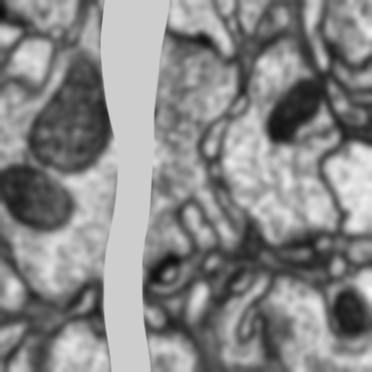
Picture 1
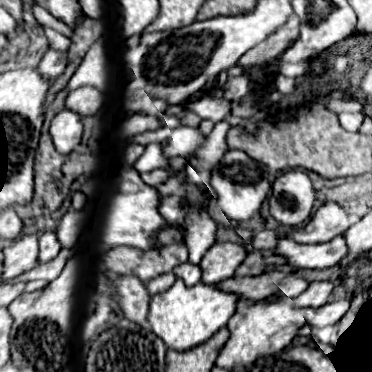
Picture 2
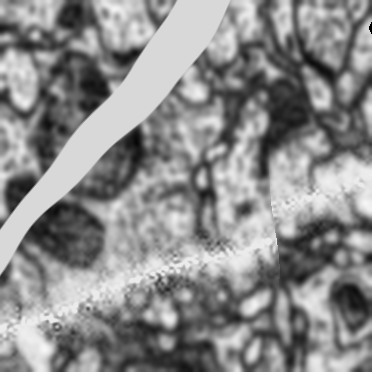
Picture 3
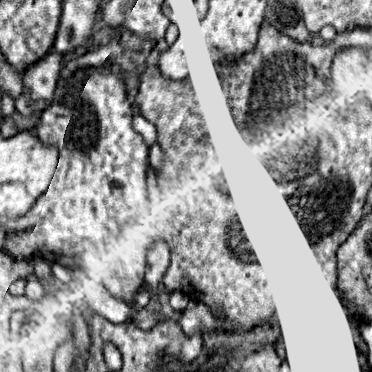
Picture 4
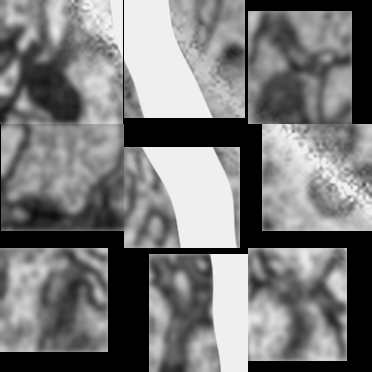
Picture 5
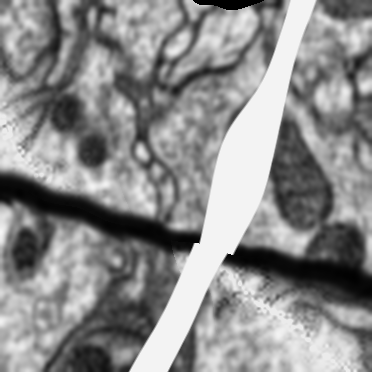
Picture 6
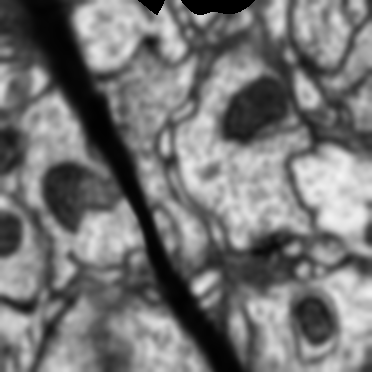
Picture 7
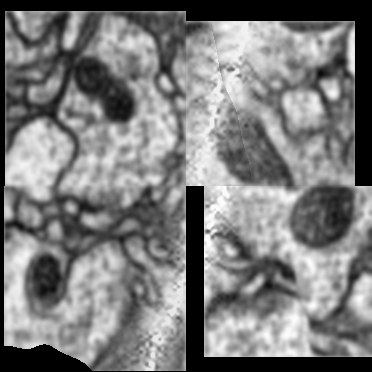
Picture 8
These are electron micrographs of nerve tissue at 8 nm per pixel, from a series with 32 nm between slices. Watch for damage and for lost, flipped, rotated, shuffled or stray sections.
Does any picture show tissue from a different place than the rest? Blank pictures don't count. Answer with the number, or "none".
2

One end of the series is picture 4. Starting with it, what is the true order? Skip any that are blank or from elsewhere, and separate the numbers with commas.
4, 3, 7, 5, 1, 8, 6

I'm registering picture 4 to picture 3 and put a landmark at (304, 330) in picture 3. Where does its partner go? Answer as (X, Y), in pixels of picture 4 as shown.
(56, 369)

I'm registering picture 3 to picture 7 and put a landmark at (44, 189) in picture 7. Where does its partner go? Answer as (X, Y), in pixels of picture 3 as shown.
(9, 202)

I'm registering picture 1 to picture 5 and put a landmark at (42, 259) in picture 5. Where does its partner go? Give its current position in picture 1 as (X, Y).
(291, 294)

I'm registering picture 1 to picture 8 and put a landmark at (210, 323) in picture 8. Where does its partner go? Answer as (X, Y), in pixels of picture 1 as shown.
(191, 348)

